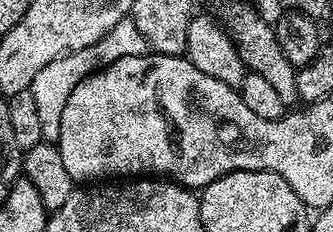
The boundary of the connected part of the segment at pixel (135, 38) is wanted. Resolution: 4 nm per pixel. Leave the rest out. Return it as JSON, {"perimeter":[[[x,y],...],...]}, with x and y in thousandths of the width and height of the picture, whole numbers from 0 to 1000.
{"perimeter":[[[381,73],[351,95],[285,190],[264,194],[237,224],[186,237],[162,263],[147,263],[144,280],[132,280],[93,349],[87,379],[96,435],[108,435],[108,491],[120,500],[120,573],[129,603],[171,608],[180,591],[180,517],[192,487],[192,448],[216,405],[216,384],[240,366],[240,349],[252,349],[288,306],[303,306],[309,289],[342,272],[360,246],[420,246],[447,220],[450,185],[432,159],[432,142],[408,125],[399,78]]]}

